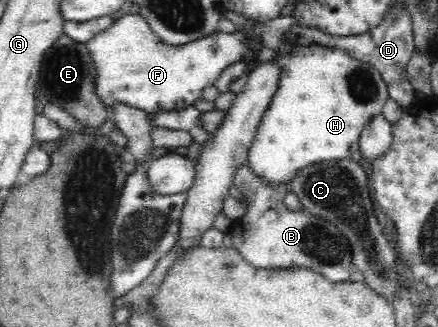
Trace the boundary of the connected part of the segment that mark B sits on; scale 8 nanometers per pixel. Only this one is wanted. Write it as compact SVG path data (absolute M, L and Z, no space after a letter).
M243 163L234 176L234 186L248 198L247 210L229 228L233 247L254 268L305 268L321 274L332 283L349 281L354 270L350 242L332 223L298 208L291 210L283 202L290 185L267 185Z

